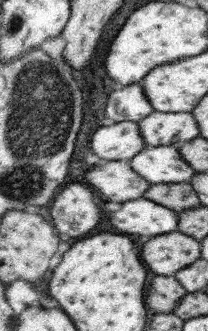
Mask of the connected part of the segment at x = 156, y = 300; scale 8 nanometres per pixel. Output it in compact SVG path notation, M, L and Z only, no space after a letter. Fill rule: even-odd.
M154 275L152 281L148 283L148 291L144 297L144 303L156 311L156 313L170 313L176 301L184 295L186 291L176 283L174 277L164 277L164 275Z

